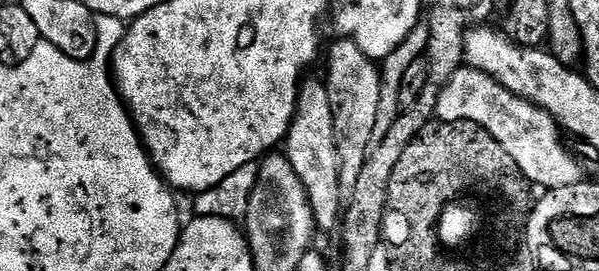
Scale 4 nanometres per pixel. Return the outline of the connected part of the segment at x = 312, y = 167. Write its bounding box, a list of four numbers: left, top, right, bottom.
[285,78,345,231]

